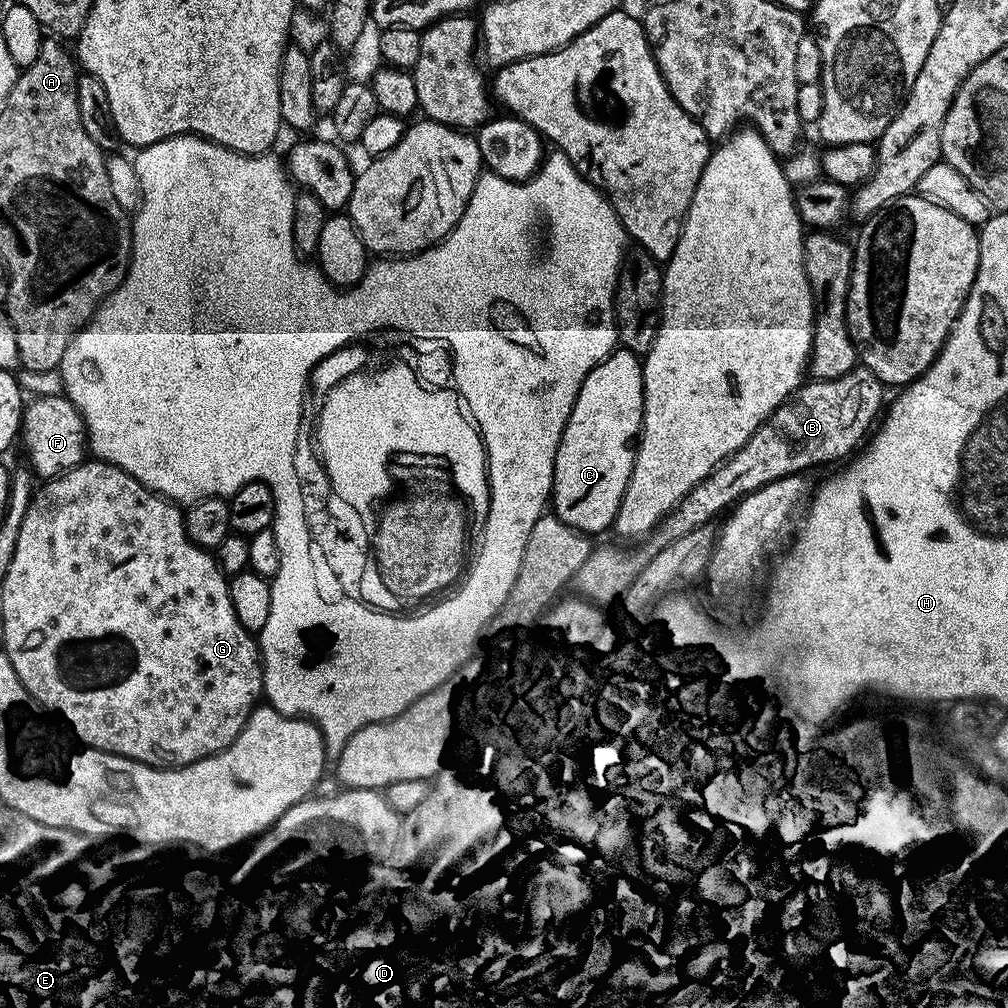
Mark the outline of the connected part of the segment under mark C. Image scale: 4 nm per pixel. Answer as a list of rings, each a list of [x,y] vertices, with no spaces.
[[[618,348],[600,364],[595,364],[578,390],[574,410],[566,422],[566,430],[560,439],[558,454],[554,462],[554,478],[550,508],[566,526],[577,528],[585,534],[604,532],[616,523],[626,486],[632,477],[636,461],[636,443],[644,426],[644,366],[641,357],[633,352]]]

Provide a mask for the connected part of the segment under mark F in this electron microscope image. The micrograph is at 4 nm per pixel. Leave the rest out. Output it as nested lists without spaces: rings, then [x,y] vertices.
[[[63,394],[40,396],[37,400],[29,399],[27,401],[22,413],[18,440],[21,445],[24,443],[24,452],[28,455],[27,467],[44,482],[55,480],[63,472],[68,472],[70,469],[77,468],[77,466],[83,464],[86,459],[86,453],[89,451],[88,429],[84,426],[82,414],[74,406],[74,402],[70,402],[68,397]]]

